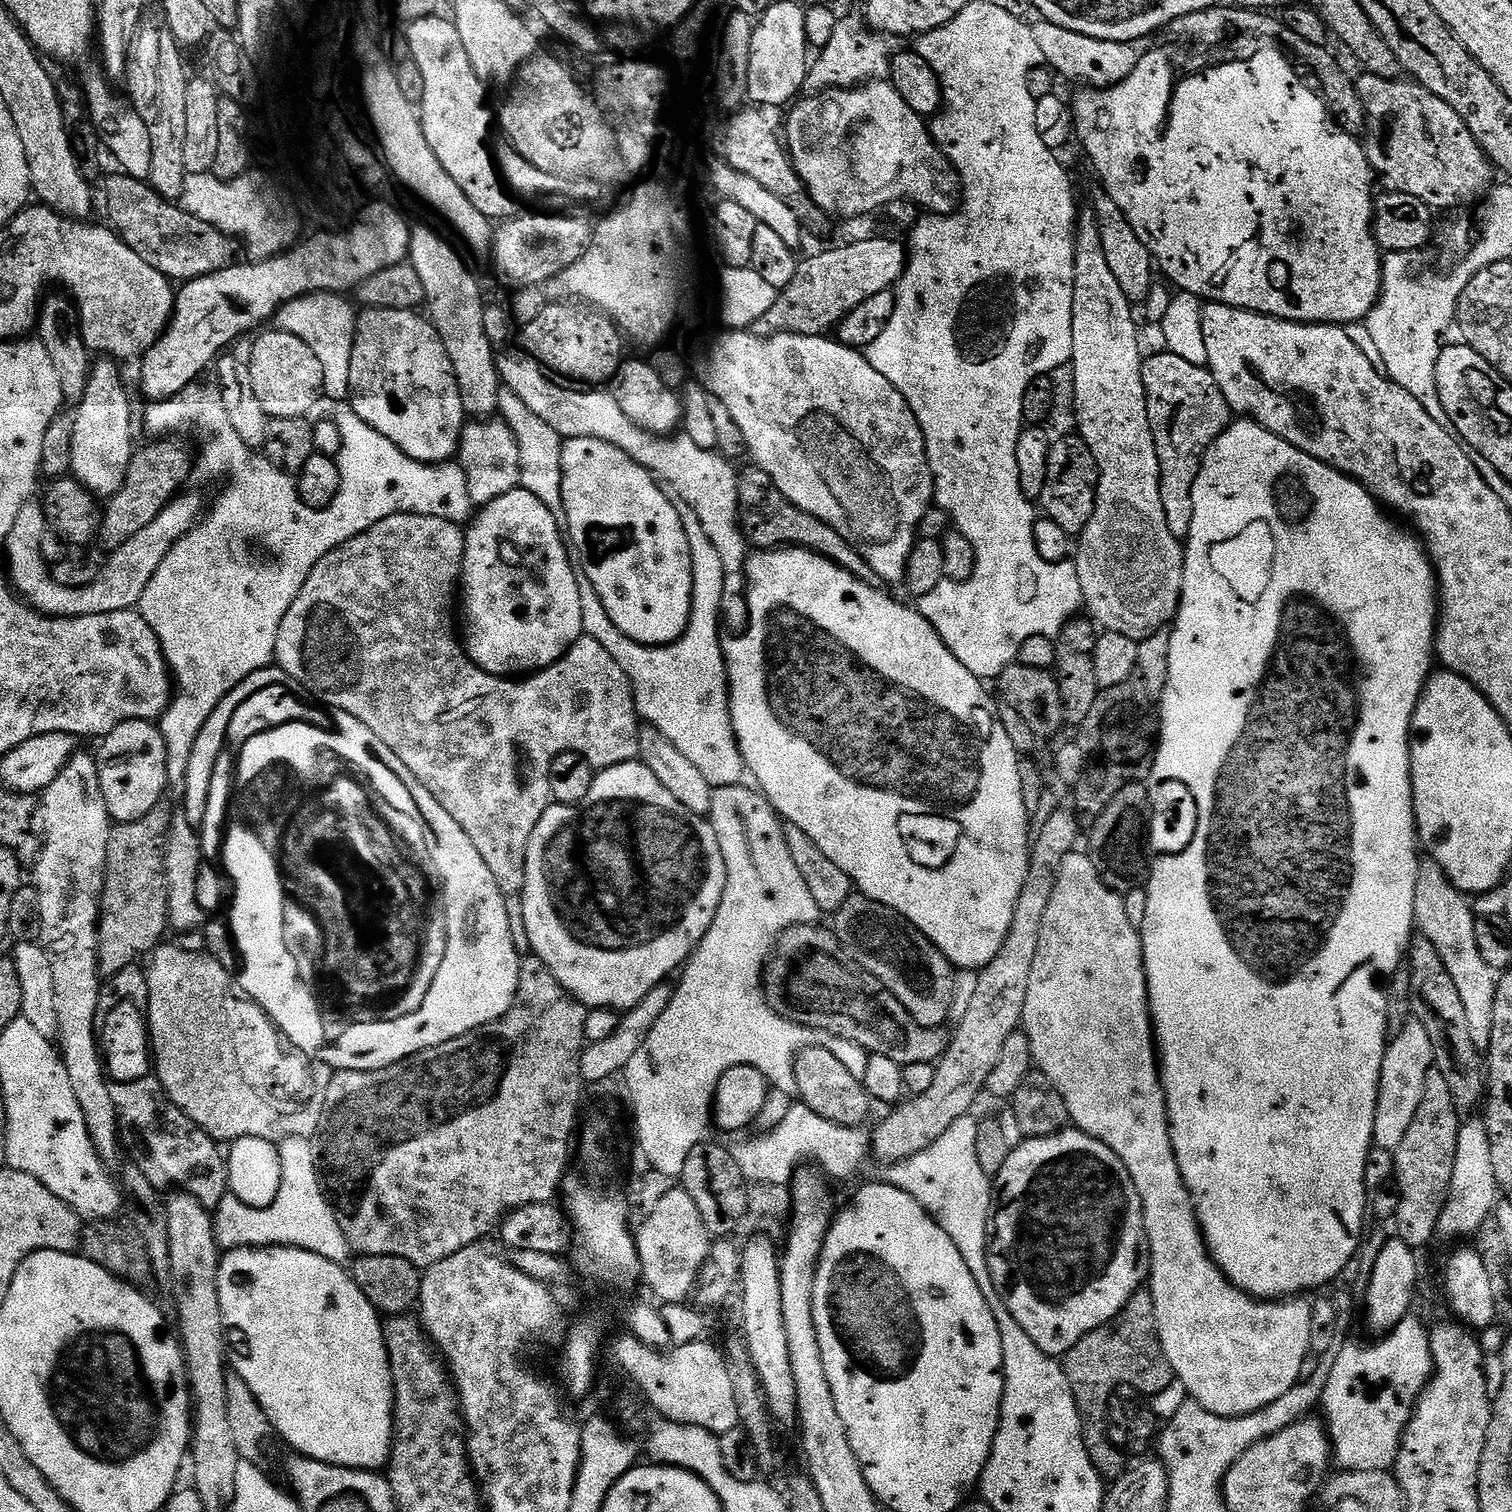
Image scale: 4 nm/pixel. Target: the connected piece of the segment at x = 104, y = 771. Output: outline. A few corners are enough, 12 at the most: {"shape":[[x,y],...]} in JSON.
{"shape":[[122,722],[95,753],[116,824],[146,818],[168,790],[166,742]]}

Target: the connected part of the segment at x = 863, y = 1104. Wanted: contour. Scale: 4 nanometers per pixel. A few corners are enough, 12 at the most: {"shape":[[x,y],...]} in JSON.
{"shape":[[833,1052],[796,1053],[795,1095],[830,1124],[861,1127],[870,1097]]}

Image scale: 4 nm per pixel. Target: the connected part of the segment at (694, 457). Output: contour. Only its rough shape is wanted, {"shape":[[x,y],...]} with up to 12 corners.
{"shape":[[527,352],[496,361],[564,440],[618,446],[698,514],[725,593],[746,584],[733,461],[654,436],[611,391],[565,386]]}

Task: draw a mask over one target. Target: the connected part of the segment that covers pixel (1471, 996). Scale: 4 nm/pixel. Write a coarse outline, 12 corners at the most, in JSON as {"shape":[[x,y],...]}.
{"shape":[[1419,861],[1415,927],[1450,974],[1470,1042],[1487,1053],[1497,973],[1469,897]]}

